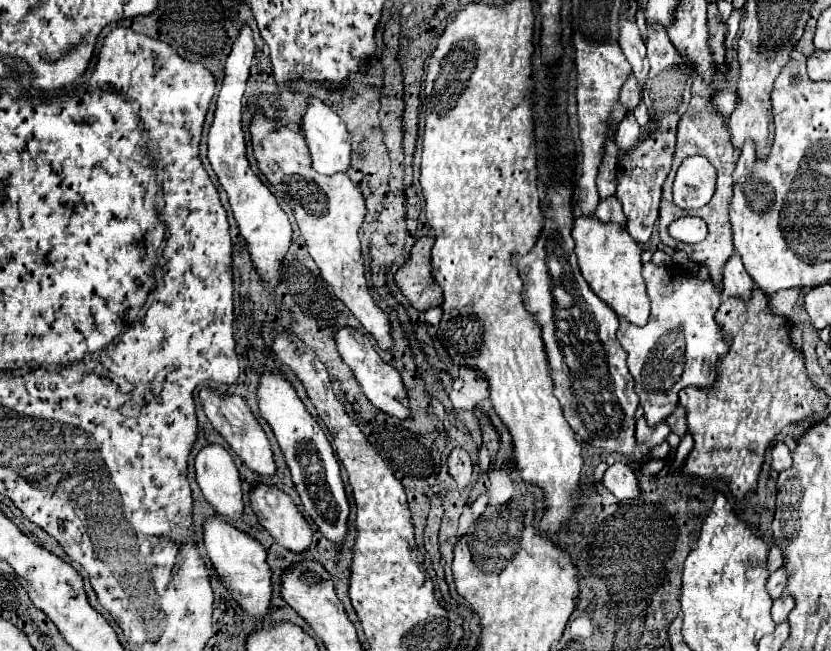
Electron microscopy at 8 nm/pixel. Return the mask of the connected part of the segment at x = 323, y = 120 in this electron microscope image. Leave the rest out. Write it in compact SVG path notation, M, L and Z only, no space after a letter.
M310 99L310 105L302 117L302 133L304 133L304 139L306 139L310 155L312 155L312 165L318 173L336 175L336 173L348 171L350 153L352 153L350 133L346 131L344 123L336 115L336 111L332 111L328 105L324 105L318 99Z

